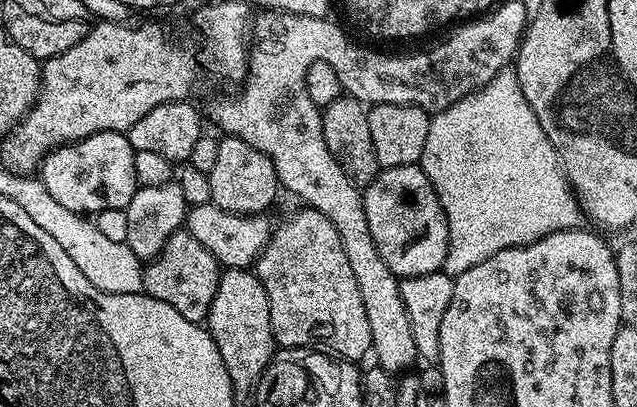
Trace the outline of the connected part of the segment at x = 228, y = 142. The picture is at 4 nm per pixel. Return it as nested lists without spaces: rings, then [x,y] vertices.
[[[232,135],[219,139],[217,158],[207,176],[211,202],[229,213],[261,215],[270,212],[275,198],[281,195],[277,169],[273,169],[273,161],[269,161],[269,157],[261,153],[261,149],[253,149],[253,145]]]

